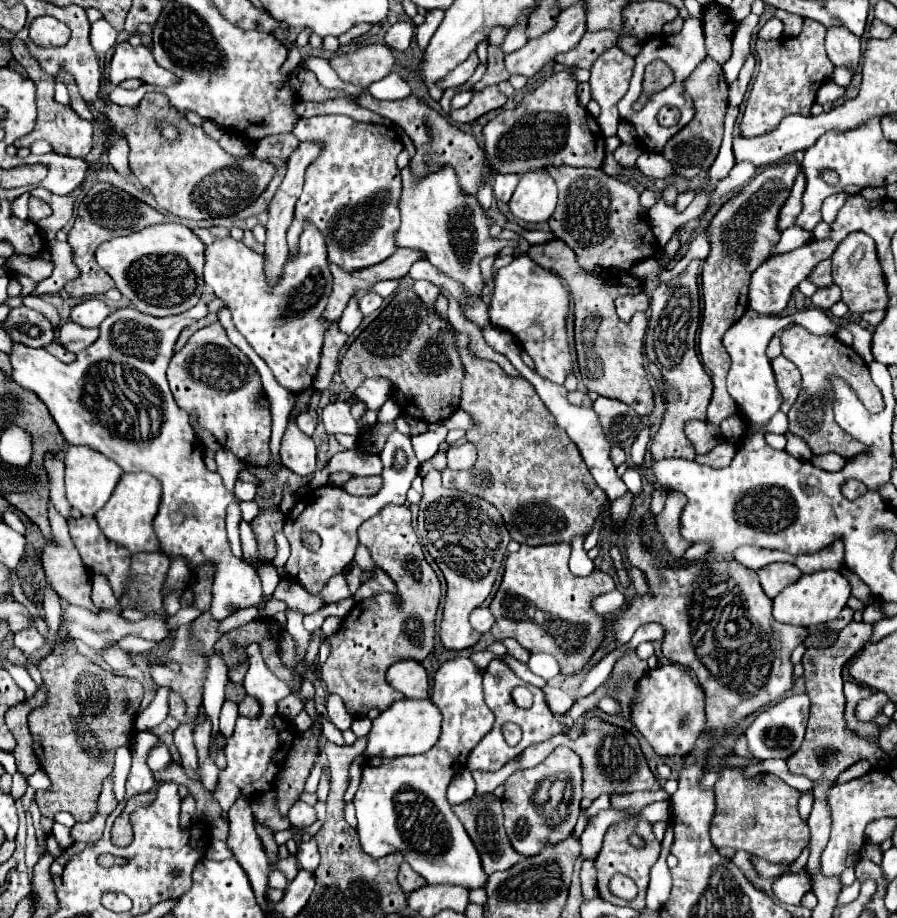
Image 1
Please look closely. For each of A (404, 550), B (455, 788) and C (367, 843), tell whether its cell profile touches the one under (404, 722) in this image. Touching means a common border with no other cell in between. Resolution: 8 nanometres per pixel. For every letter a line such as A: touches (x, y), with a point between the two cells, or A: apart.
A: touches (392, 703)
B: apart
C: touches (428, 749)

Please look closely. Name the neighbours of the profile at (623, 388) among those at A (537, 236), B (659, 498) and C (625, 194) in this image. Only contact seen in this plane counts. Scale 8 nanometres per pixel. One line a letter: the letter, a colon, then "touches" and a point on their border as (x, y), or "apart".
A: touches (543, 242)
B: apart
C: touches (575, 256)

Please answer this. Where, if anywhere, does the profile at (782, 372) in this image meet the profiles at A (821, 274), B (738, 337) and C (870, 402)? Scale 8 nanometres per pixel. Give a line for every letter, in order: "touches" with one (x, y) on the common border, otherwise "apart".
A: apart
B: touches (776, 384)
C: touches (800, 378)

